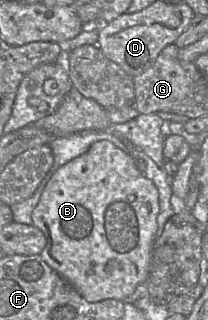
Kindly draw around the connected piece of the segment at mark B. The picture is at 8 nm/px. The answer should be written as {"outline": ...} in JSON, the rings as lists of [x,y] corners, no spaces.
{"outline":[[[100,140],[94,142],[85,153],[70,160],[55,171],[42,191],[38,204],[32,211],[32,221],[33,225],[39,228],[46,236],[46,246],[41,252],[43,260],[88,302],[98,302],[104,299],[123,301],[135,291],[138,285],[146,282],[148,279],[153,243],[158,228],[158,213],[159,194],[152,180],[148,179],[138,169],[134,158],[128,152],[118,148],[109,140]]]}

